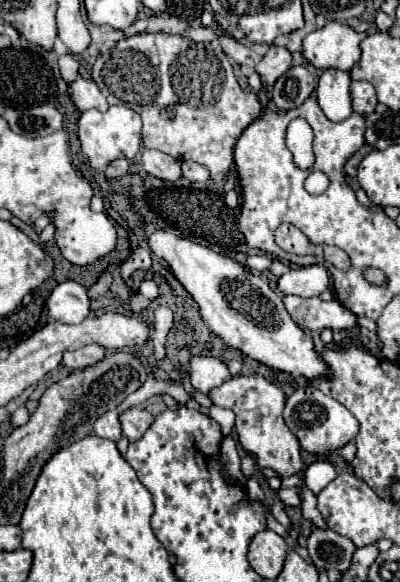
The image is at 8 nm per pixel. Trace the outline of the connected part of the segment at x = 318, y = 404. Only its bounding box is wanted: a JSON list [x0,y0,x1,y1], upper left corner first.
[284,386,360,454]

